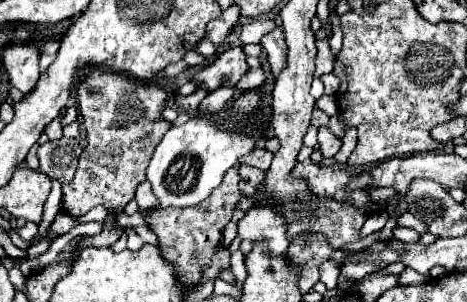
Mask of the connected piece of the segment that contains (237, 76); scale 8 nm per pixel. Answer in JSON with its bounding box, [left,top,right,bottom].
[193,47,249,91]

